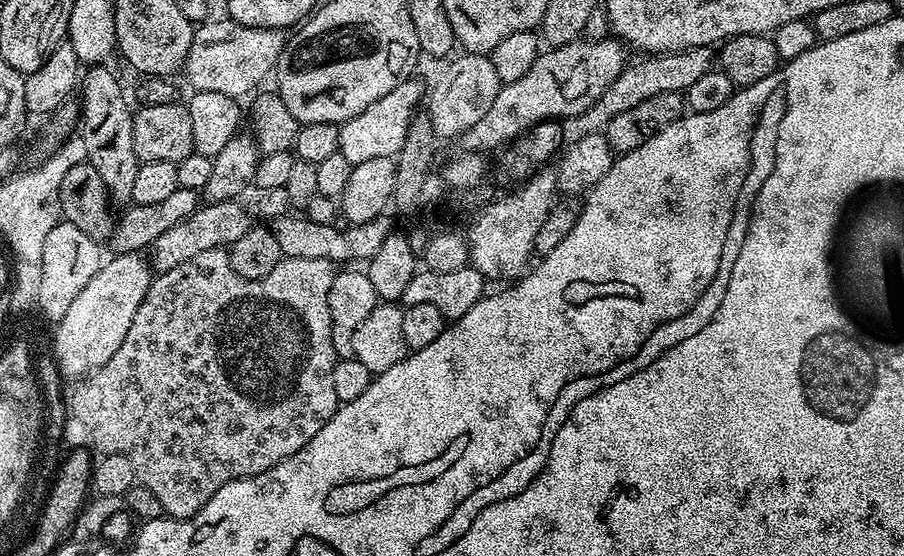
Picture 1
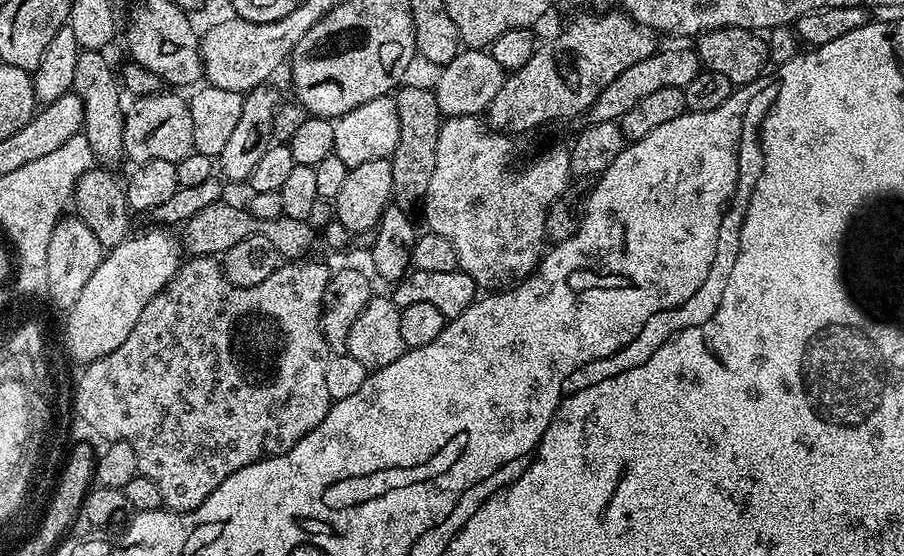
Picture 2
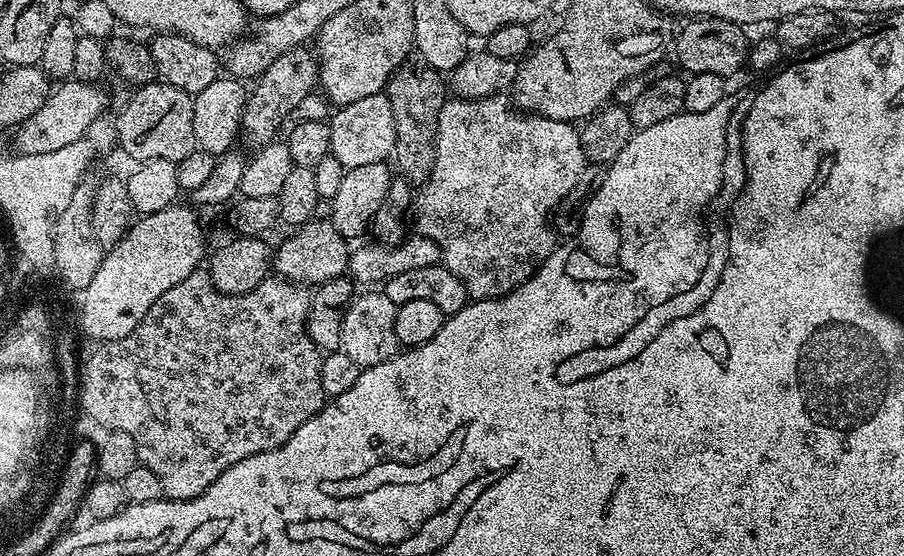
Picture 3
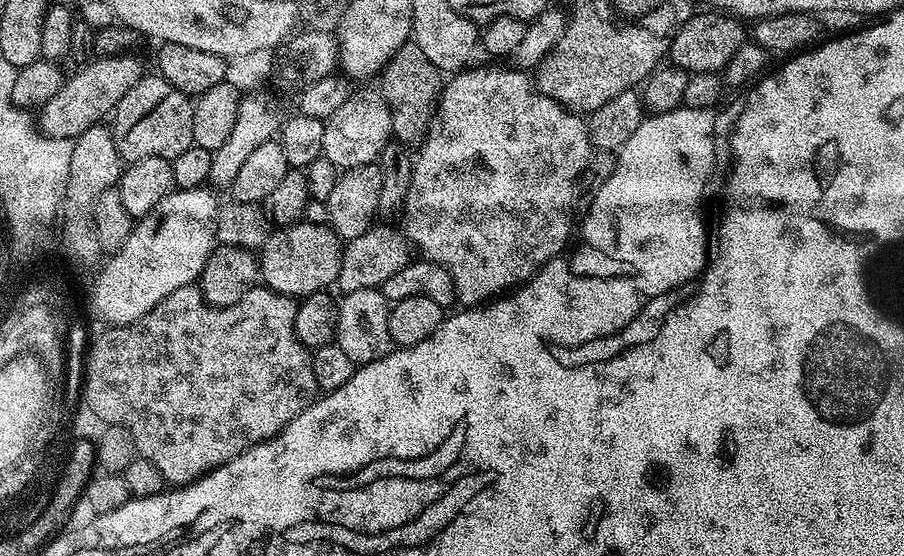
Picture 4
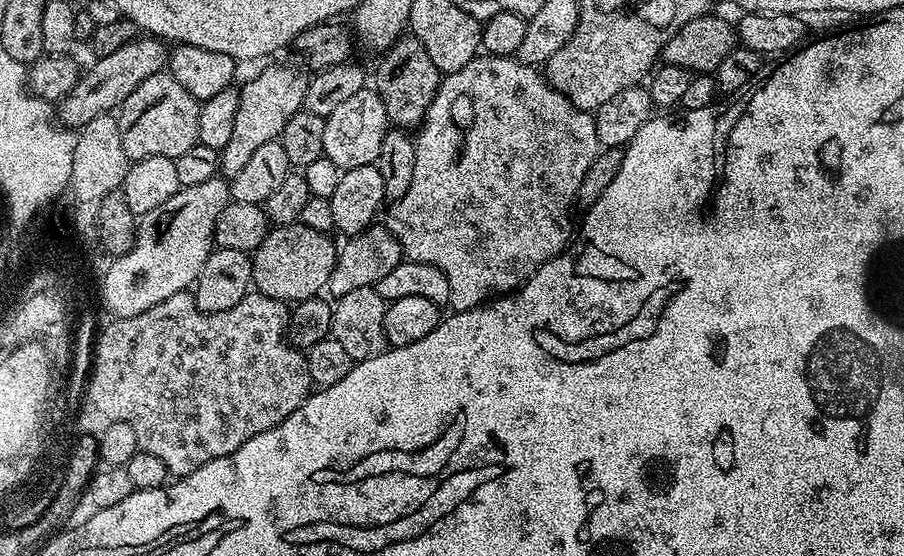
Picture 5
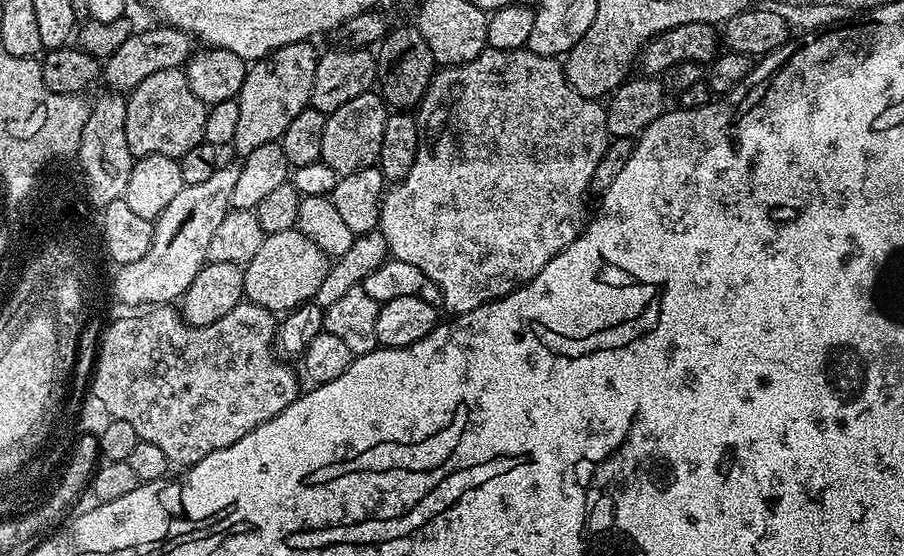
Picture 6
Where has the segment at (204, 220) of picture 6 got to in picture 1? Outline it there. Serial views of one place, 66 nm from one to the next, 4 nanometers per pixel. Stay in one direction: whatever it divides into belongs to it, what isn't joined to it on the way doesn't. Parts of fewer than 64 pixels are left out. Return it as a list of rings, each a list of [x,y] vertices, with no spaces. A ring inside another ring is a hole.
[[[128,252],[124,256],[113,255],[111,259],[109,264],[108,261],[101,263],[98,274],[94,274],[94,278],[86,282],[82,294],[78,294],[78,298],[70,302],[70,310],[66,310],[62,326],[58,326],[56,335],[52,337],[51,351],[55,355],[61,377],[83,378],[110,362],[110,357],[117,352],[118,346],[122,346],[122,338],[126,338],[126,330],[130,330],[130,322],[134,322],[134,314],[142,298],[146,298],[146,290],[152,285],[154,272],[143,255]]]

